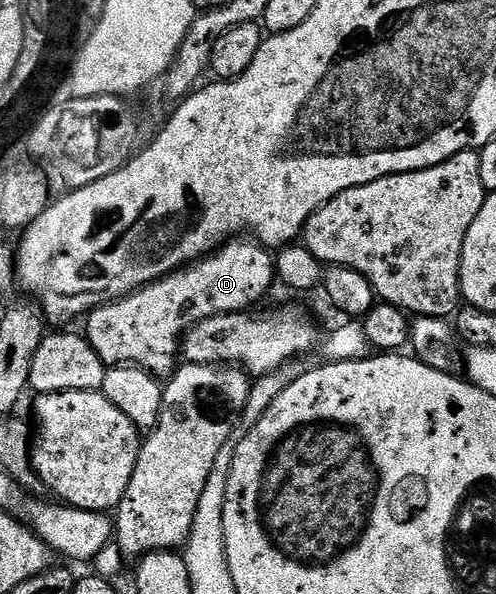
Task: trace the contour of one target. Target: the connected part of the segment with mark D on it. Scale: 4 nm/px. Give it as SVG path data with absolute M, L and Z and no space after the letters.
M236 237L223 244L214 253L208 254L206 257L180 269L171 272L171 274L165 276L163 279L156 279L147 287L143 287L140 291L134 291L132 295L126 295L123 299L118 299L116 303L104 303L103 306L95 308L86 316L85 322L87 322L87 328L85 328L85 334L89 342L93 345L93 349L97 349L97 357L101 357L101 361L108 365L134 365L137 367L143 367L145 370L151 372L156 377L167 377L176 370L177 362L175 363L175 354L178 356L181 351L181 340L196 323L205 321L209 317L214 315L233 315L236 313L246 312L254 303L259 303L267 295L267 290L271 286L276 286L277 276L275 274L275 259L272 252L268 248L264 247L262 243L256 241L251 237Z

